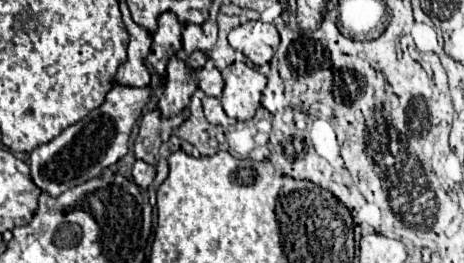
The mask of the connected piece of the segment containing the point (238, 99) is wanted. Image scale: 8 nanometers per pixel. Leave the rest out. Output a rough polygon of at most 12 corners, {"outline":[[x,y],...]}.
{"outline":[[244,61],[224,77],[220,101],[226,115],[252,119],[266,77]]}

